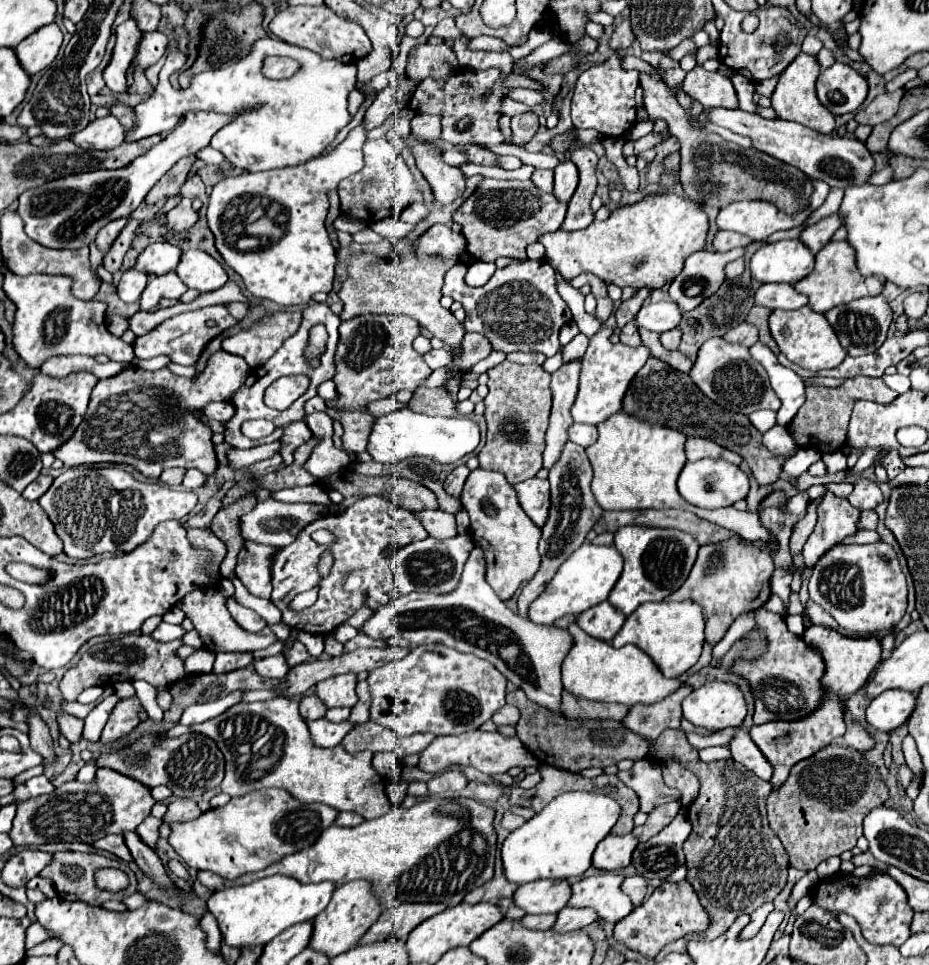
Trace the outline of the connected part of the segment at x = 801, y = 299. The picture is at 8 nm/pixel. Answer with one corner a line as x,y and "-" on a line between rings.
763,284
755,292
755,304
777,310
797,310
805,306
809,298
805,294
799,294
791,284

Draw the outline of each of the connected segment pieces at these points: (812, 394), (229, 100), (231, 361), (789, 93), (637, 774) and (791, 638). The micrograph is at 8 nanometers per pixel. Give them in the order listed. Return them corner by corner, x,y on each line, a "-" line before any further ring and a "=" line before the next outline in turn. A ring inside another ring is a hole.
869,376
849,378
836,388
813,384
813,386
805,386
805,392
807,392
807,400
801,406
801,410
797,412
797,416
787,424
787,430
799,448
813,448
821,454
837,452
845,446
847,428
851,418
849,408
852,408
857,400
871,400
871,402
879,402
879,404
889,404
899,396
881,378
869,378
=
261,38
253,44
247,58
233,66
195,74
189,88
173,88
169,78
159,74
159,84
149,100
135,106
135,128
127,132
125,140
141,140
153,134
165,134
191,110
213,110
236,114
230,124
213,136
210,146
225,154
225,158
247,172
261,172
285,166
303,164
319,156
337,132
351,120
347,112
347,94
355,90
355,64
325,60
311,50
289,46
275,38
-
267,56
287,56
301,64
299,72
285,80
269,80
261,72
261,62
=
219,350
217,356
209,358
207,368
195,380
177,376
167,368
147,372
139,366
127,366
123,372
97,382
97,386
91,392
89,408
83,416
81,426
73,432
73,436
67,442
63,442
57,450
53,450
53,456
61,460
67,468
83,466
83,464
91,466
99,462
101,464
121,462
121,464
135,466
147,478
159,478
159,474
165,468
173,468
173,466
197,468
203,474
211,476
217,470
217,458
215,458
215,448
211,440
213,432
207,426
207,422
201,420
201,414
209,402
227,402
243,386
249,372
251,368
247,366
243,358
237,358
223,350
=
801,52
793,64
789,64
783,74
779,76
779,82
777,82
777,88
771,96
771,104
773,104
773,110
777,112
777,116
781,120
791,120
791,122
797,122
797,124
803,124
803,126
809,126
821,134
831,134
833,128
835,128
835,118
829,110
825,110
821,106
821,102
817,100
817,94
815,94
815,82
817,82
817,76
821,74
821,66
817,62
817,56
811,56
811,54
805,54
=
637,760
631,770
619,772
617,776
621,776
621,782
625,782
629,788
637,790
637,796
641,798
641,812
651,812
665,802
681,798
681,792
663,782
661,768
655,762
=
765,608
755,612
757,626
767,634
769,640
769,652
757,660
757,662
745,662
737,660
733,670
741,676
745,676
751,682
753,696
755,696
755,724
765,724
773,720
801,720
807,718
821,706
821,698
825,696
825,690
821,686
821,678
825,674
825,662
817,650
805,644
801,636
795,636
787,630
785,618
779,614
773,614

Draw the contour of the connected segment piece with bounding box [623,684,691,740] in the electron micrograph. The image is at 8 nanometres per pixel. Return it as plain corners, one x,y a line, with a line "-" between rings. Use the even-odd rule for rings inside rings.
681,686
677,694
671,694
671,698
665,698
665,702
657,702
653,706
633,706
629,708
629,714
623,718
623,724
633,730
635,734
641,734
649,740
655,740
663,730
667,728
679,728
681,724
681,702
689,694
689,686

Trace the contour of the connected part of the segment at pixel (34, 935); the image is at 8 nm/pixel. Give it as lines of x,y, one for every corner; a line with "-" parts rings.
33,922
33,924
27,928
27,942
25,942
25,948
33,948
33,946
45,942
45,940
51,940
51,938
55,938
53,932
47,932
41,924

